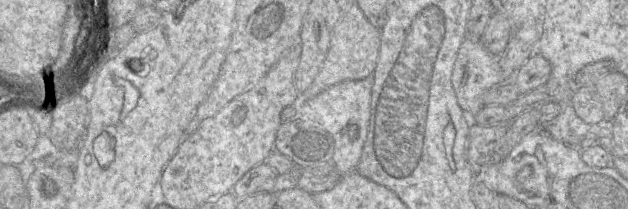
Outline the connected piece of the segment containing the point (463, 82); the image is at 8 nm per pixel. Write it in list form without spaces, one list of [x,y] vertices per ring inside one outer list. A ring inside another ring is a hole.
[[[465,38],[458,50],[457,58],[454,63],[452,76],[451,76],[451,83],[457,97],[457,101],[461,109],[469,116],[473,117],[484,107],[483,97],[485,93],[495,86],[496,84],[501,83],[507,78],[512,77],[505,77],[500,64],[499,64],[499,56],[490,53],[481,41],[474,41],[468,38]]]

